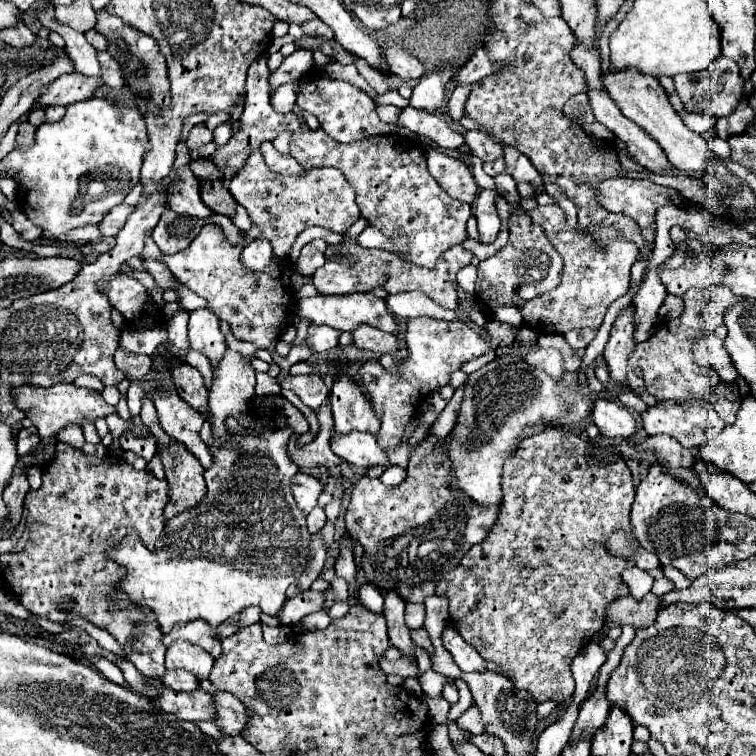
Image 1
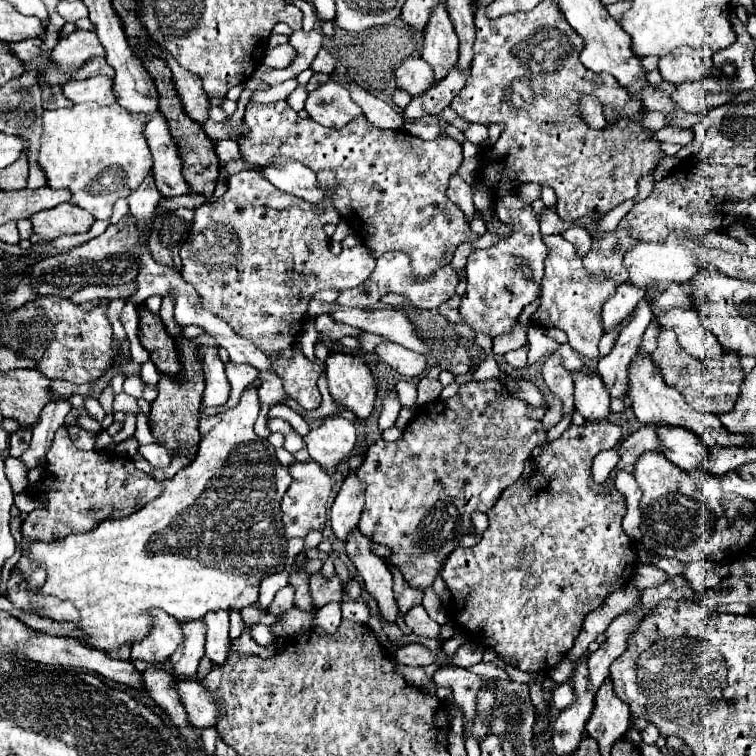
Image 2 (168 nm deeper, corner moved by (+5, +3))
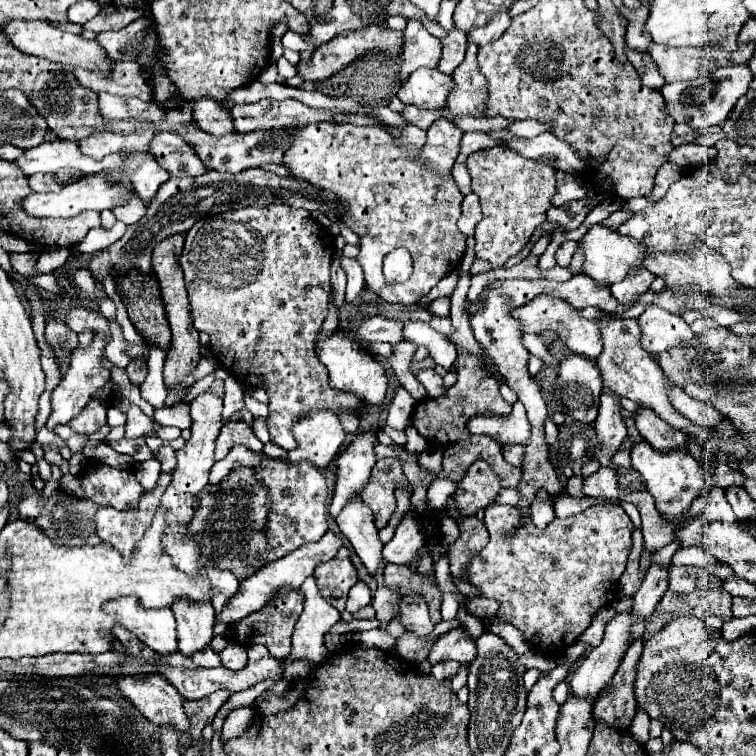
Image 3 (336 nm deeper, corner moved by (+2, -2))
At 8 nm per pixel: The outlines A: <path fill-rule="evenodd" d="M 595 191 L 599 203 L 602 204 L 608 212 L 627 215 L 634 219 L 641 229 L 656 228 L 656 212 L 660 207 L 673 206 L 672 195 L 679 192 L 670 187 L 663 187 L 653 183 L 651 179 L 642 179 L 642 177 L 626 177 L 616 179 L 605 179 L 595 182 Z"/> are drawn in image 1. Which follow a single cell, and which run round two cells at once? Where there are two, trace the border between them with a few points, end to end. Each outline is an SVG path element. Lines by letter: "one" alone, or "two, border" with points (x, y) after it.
A: one

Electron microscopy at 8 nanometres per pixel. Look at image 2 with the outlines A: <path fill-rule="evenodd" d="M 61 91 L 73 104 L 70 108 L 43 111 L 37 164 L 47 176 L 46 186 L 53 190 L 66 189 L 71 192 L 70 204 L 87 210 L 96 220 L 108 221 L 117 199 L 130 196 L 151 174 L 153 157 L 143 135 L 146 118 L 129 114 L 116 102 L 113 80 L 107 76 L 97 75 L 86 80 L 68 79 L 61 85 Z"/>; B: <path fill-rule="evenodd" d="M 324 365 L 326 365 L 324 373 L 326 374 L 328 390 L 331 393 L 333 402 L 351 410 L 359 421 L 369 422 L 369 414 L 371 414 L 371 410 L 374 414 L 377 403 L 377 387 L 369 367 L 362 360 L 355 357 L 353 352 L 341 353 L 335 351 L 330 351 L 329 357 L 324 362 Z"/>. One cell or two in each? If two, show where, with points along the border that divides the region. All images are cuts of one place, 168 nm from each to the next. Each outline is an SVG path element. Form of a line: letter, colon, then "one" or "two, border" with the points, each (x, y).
A: two, border (115, 102), (104, 105), (95, 102), (73, 104)
B: one

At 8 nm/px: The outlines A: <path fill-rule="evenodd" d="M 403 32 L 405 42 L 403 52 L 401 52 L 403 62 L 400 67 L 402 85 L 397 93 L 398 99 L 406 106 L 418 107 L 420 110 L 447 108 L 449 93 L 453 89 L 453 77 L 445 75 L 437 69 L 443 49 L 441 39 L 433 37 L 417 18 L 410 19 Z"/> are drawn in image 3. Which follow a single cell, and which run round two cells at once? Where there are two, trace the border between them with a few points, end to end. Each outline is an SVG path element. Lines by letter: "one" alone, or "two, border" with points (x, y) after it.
A: two, border (436, 68), (420, 67), (412, 72), (403, 84)

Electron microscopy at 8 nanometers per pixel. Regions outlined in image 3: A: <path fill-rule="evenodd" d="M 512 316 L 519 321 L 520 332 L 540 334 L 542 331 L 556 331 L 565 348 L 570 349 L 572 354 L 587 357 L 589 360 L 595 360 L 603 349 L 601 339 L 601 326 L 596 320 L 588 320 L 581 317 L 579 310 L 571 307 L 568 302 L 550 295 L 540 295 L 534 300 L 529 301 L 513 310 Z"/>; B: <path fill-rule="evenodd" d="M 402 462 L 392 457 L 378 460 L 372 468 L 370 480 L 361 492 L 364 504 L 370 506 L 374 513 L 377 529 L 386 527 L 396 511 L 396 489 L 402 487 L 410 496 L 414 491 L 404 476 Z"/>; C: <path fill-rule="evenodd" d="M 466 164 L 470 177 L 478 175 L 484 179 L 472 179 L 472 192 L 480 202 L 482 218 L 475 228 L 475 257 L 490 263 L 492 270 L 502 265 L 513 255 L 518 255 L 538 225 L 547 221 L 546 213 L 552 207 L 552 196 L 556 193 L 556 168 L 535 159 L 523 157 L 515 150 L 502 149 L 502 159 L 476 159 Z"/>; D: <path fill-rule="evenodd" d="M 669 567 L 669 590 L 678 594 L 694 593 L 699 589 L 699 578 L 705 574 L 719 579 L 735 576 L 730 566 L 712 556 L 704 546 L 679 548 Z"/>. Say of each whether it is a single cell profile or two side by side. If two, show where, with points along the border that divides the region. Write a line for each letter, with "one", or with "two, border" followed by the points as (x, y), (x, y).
A: one
B: one
C: one
D: two, border (672, 564), (697, 565), (707, 573)

